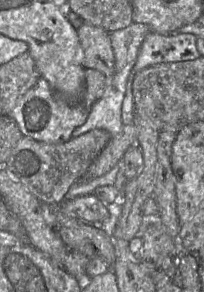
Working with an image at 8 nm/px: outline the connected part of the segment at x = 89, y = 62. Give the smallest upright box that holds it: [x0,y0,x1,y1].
[77,22,115,76]

